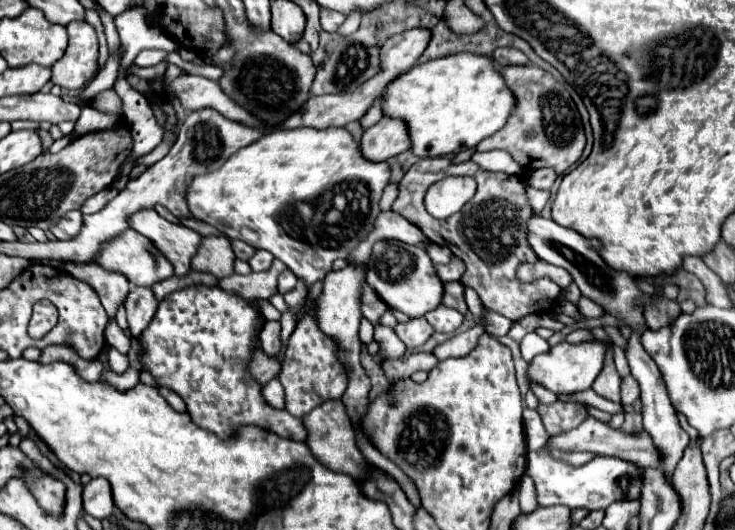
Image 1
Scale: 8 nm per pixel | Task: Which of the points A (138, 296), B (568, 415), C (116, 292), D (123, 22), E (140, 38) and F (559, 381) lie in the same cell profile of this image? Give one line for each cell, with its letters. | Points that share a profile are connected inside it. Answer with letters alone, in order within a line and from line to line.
A
B
C
D E
F

